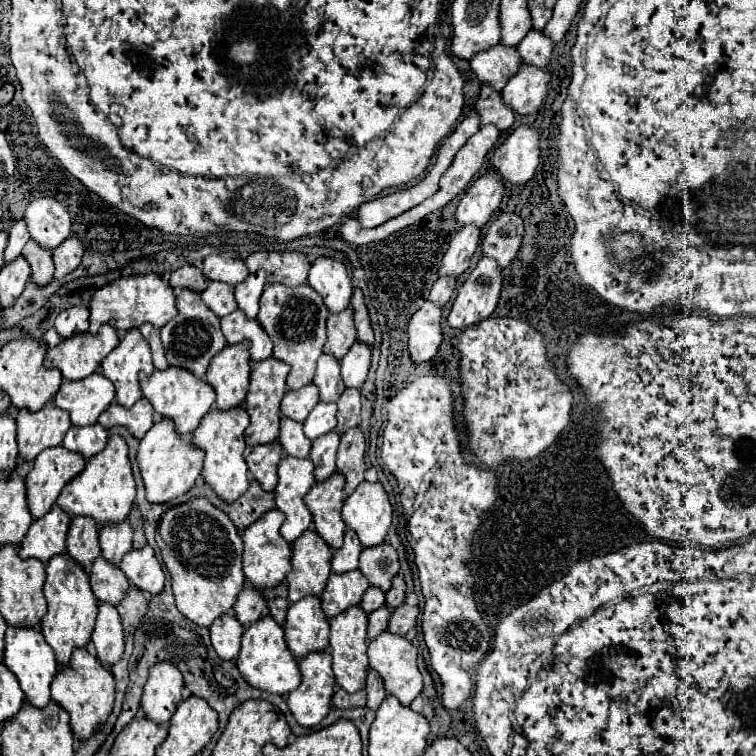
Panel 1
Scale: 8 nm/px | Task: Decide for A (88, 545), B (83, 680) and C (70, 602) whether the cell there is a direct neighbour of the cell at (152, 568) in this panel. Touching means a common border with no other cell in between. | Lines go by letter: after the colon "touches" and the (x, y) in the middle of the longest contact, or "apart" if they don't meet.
A: apart
B: apart
C: apart

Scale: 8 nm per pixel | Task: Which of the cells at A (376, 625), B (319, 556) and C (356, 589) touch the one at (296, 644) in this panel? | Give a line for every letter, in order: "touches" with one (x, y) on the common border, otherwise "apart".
A: apart
B: touches (305, 596)
C: touches (322, 608)

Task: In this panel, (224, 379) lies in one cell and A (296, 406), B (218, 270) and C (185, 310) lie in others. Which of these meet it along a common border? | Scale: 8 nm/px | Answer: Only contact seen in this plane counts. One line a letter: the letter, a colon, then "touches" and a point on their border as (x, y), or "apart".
A: apart
B: apart
C: touches (211, 359)

